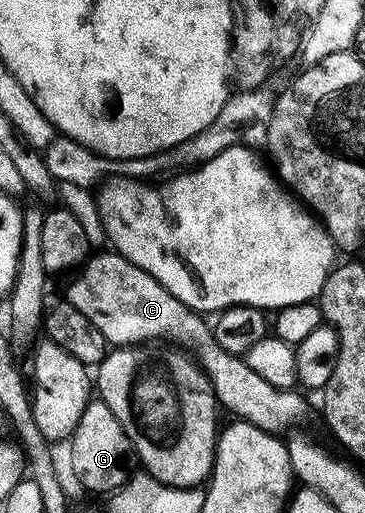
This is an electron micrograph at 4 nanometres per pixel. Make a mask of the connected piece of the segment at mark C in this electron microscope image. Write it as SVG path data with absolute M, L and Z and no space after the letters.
M116 252L109 253L97 253L89 259L79 274L75 275L78 277L66 292L66 298L94 323L111 347L139 347L161 341L158 340L160 338L168 338L170 340L167 341L194 352L212 384L217 403L234 414L235 419L256 425L263 432L285 435L284 432L307 416L308 404L299 391L280 391L263 381L250 369L245 359L232 356L222 346L218 346L212 328L199 313L174 298L160 282L124 256Z

